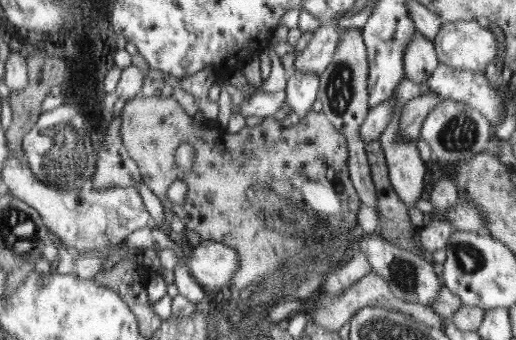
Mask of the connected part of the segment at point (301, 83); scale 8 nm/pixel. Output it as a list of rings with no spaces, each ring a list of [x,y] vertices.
[[[293,74],[285,87],[286,103],[291,107],[291,118],[298,121],[311,111],[313,102],[318,98],[320,85],[319,75]]]

